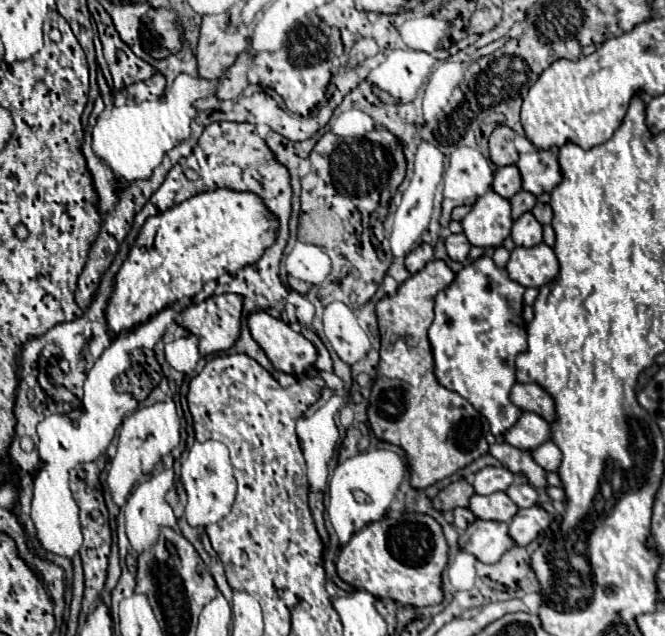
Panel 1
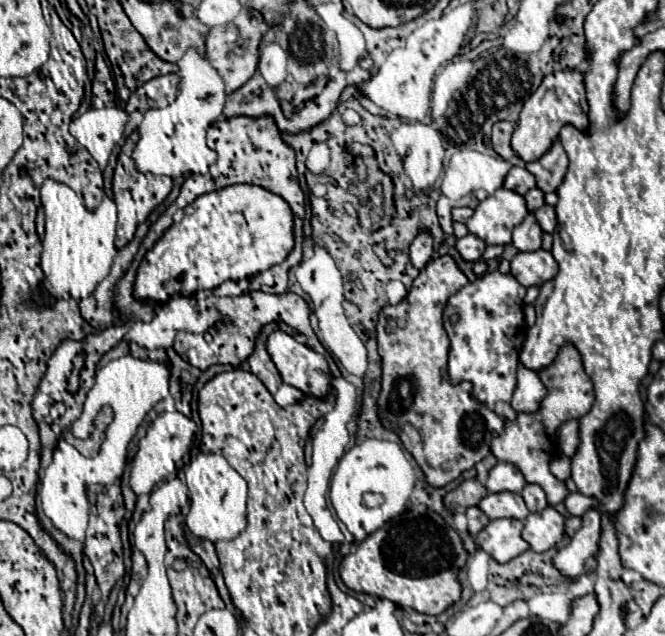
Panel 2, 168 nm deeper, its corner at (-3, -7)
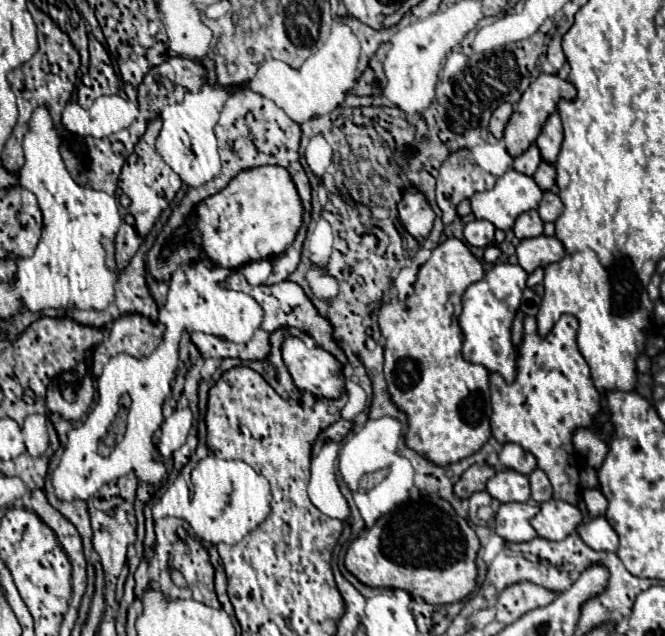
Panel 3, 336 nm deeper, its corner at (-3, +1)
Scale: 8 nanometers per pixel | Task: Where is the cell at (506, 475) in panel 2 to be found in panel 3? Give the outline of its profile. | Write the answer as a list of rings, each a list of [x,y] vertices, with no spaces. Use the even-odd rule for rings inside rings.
[[[506,443],[500,451],[502,469],[514,469],[522,475],[530,475],[536,469],[536,457],[522,449],[518,443]]]

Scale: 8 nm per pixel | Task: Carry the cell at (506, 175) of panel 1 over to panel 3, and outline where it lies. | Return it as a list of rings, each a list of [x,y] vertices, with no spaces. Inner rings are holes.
[[[530,145],[520,157],[514,159],[514,169],[520,171],[520,173],[534,175],[534,171],[536,171],[538,165],[540,165],[540,161],[542,161],[542,155],[540,155],[538,147],[536,147],[536,145]]]

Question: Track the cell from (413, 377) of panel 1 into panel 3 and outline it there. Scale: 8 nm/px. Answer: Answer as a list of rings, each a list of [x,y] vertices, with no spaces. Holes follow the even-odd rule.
[[[456,237],[440,243],[430,259],[420,267],[414,283],[414,293],[406,301],[396,301],[380,307],[378,325],[386,339],[384,343],[384,377],[392,401],[408,415],[406,445],[436,465],[450,465],[476,453],[492,435],[490,431],[490,387],[488,369],[470,363],[462,357],[462,329],[458,317],[462,313],[462,295],[468,285],[484,277],[484,265],[472,255],[468,245]]]

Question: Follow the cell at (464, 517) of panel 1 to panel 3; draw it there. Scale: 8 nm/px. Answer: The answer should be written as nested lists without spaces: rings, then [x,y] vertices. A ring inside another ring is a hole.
[[[486,491],[474,493],[474,495],[470,497],[470,517],[476,521],[476,511],[478,511],[478,507],[480,507],[480,505],[490,505],[490,501],[492,501],[494,505],[500,505],[500,503],[496,503]]]

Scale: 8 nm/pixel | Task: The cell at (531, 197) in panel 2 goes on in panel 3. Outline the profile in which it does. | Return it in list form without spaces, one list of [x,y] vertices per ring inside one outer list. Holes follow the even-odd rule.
[[[542,161],[540,167],[536,169],[534,177],[536,177],[536,183],[540,185],[540,189],[548,191],[556,183],[556,167],[552,163],[548,163],[548,161]]]

